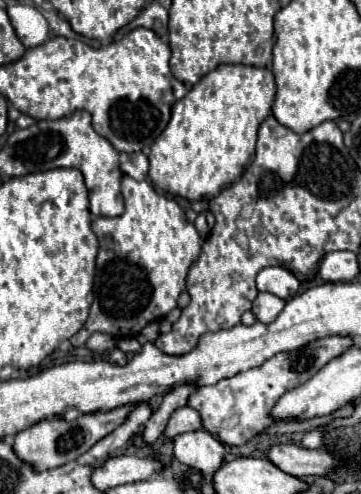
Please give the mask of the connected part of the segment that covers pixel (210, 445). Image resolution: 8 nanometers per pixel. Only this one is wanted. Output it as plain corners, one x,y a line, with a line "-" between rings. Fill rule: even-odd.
191,431
191,433
181,433
175,443
175,457
181,461
181,453
191,453
191,457
185,455
185,463
189,467
201,467
205,475
209,477
217,467
221,467
223,457
225,457
225,445
217,441
209,431
-
205,455
205,457
197,457
-
203,459
203,461
201,461

